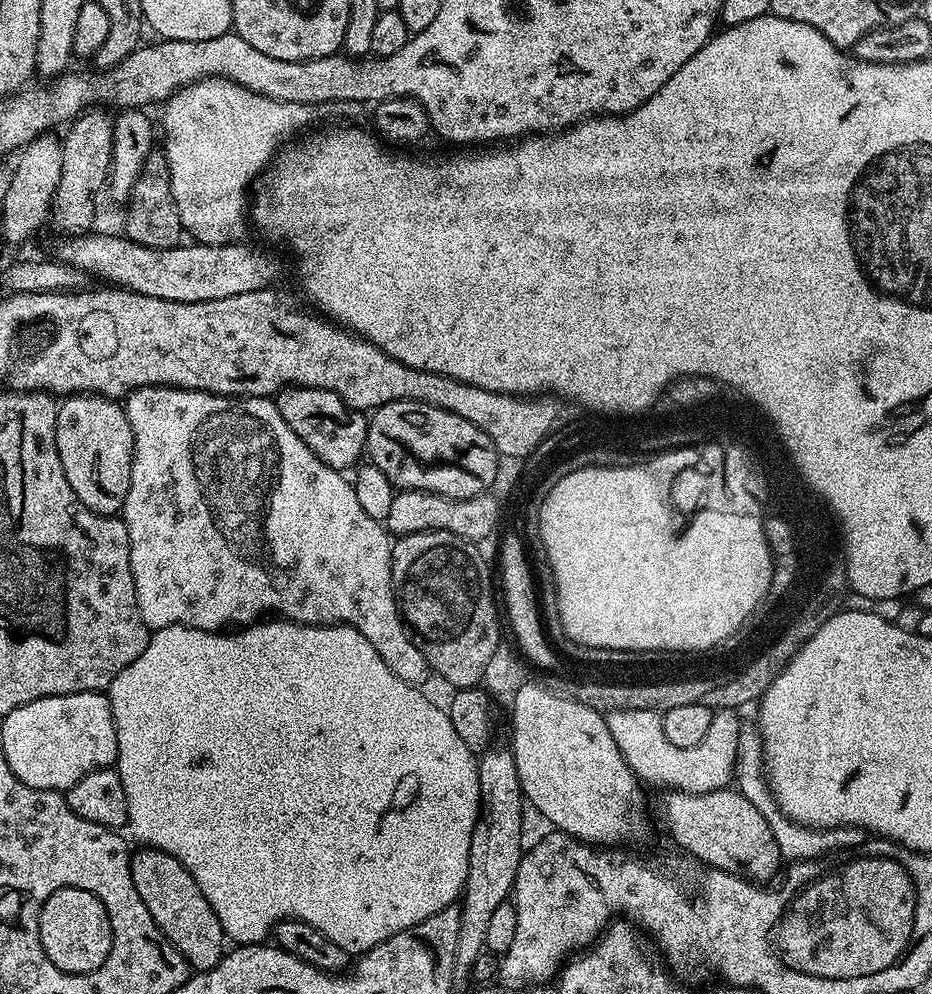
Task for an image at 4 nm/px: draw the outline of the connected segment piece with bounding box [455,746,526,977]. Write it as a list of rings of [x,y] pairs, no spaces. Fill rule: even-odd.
[[[489,747],[478,756],[478,786],[480,787],[480,819],[470,838],[468,876],[460,909],[460,929],[456,947],[457,977],[467,977],[474,962],[485,951],[486,929],[494,910],[502,906],[512,895],[512,887],[518,874],[522,855],[520,839],[524,836],[524,808],[526,801],[520,791],[520,779],[516,763],[507,747]]]

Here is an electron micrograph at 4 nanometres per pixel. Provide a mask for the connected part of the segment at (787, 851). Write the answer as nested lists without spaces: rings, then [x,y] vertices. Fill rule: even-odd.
[[[741,723],[738,734],[738,754],[734,762],[734,787],[742,793],[749,802],[758,806],[762,818],[770,822],[770,830],[774,834],[774,842],[778,842],[778,850],[785,861],[816,860],[820,856],[833,855],[837,850],[851,850],[861,843],[862,832],[858,828],[807,828],[794,822],[776,804],[772,787],[768,784],[768,777],[764,770],[764,757],[759,751],[752,752],[752,740],[757,739],[758,728],[755,723]]]

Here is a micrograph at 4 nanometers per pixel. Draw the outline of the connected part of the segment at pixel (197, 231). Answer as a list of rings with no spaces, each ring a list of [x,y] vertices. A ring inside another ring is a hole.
[[[221,76],[195,80],[185,88],[179,88],[173,96],[168,97],[163,108],[164,136],[168,141],[162,145],[162,151],[168,160],[170,190],[174,194],[181,229],[187,235],[189,232],[192,235],[189,237],[198,244],[230,244],[239,241],[243,237],[240,235],[244,232],[246,209],[250,204],[249,192],[254,181],[273,163],[278,146],[289,139],[287,136],[295,128],[311,122],[313,109],[306,104],[281,102],[254,94]]]

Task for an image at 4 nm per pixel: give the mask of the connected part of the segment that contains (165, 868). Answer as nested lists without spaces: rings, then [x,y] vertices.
[[[145,848],[138,851],[131,855],[131,877],[155,924],[193,971],[208,972],[213,969],[226,951],[226,937],[216,913],[202,890],[198,889],[193,875],[164,851]]]

